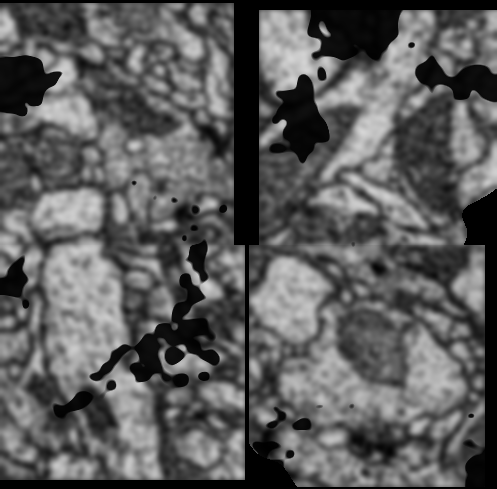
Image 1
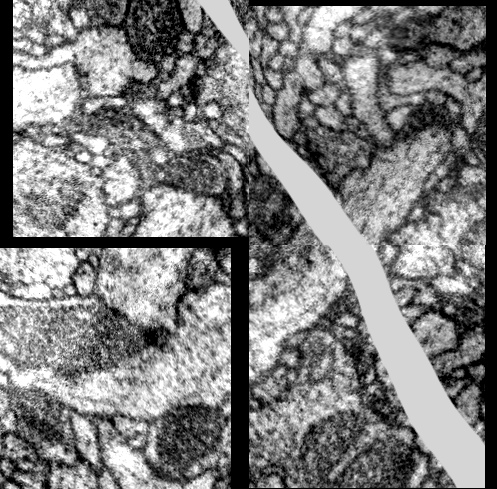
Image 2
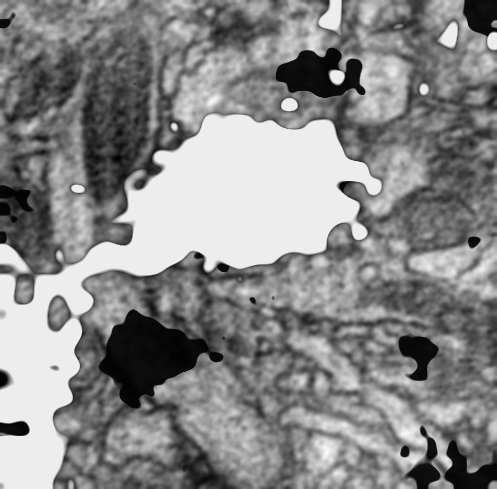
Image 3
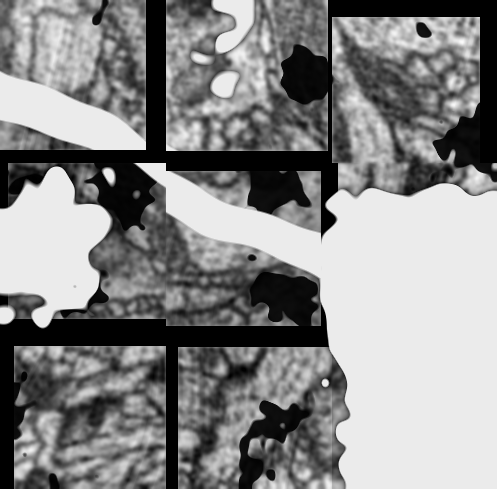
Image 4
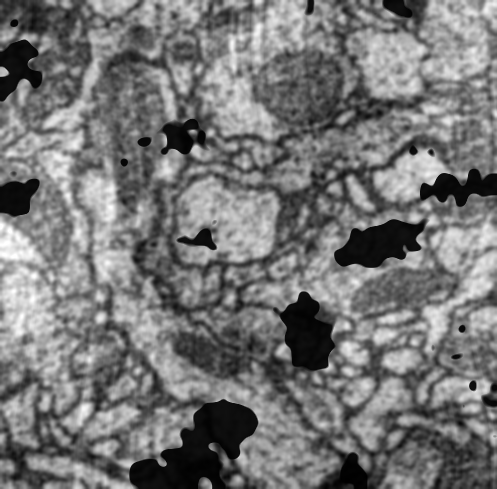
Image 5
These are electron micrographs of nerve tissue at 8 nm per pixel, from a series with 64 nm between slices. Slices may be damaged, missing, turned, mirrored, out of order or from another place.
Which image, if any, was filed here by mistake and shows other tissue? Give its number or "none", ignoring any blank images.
none

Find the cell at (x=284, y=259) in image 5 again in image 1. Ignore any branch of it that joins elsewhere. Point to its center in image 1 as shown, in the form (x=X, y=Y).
(x=207, y=203)

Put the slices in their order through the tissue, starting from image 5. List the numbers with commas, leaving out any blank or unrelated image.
5, 1, 3, 2, 4

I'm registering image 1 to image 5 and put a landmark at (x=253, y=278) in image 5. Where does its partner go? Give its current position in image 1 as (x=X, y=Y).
(x=16, y=464)

